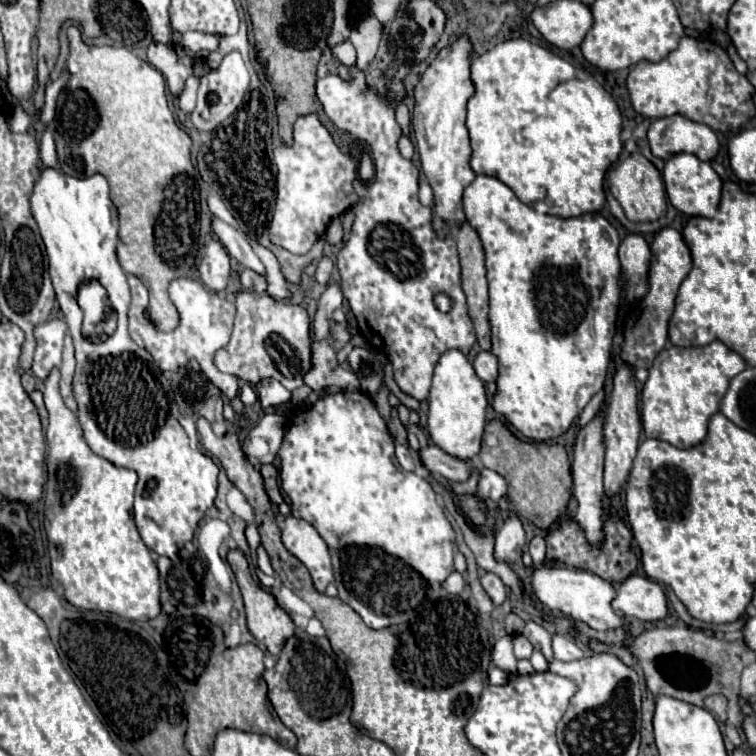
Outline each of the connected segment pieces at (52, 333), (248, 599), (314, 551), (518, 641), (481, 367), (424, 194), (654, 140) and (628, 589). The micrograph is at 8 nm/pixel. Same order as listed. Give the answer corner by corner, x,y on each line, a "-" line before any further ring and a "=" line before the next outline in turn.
53,318
37,326
37,332
35,332
37,350
35,350
35,360
31,368
37,378
47,378
51,368
61,364
65,334
67,334
67,324
59,318
=
231,550
231,552
227,554
227,562
229,562
229,566
231,566
233,574
235,574
235,580
237,580
237,584
239,584
239,590
241,590
241,594
243,594
249,632
257,638
257,642
261,642
261,644
267,646
267,650
269,650
271,656
277,658
279,652
283,650
285,642
287,642
287,640
293,636
293,632
295,632
293,620
289,618
289,614
287,614
283,608
277,606
277,602
275,602
275,598
271,596
269,590
265,590
265,588
261,588
261,586
257,586
257,584
253,582
251,574
249,574
249,564
247,564
243,552
=
287,516
281,538
285,548
305,564
317,592
325,592
327,584
333,580
333,568
327,544
319,532
307,520
=
521,634
513,636
513,646
515,646
515,658
517,658
517,660
531,658
533,646
531,646
531,642
529,642
525,636
521,636
=
479,352
475,362
473,362
473,368
483,382
495,382
495,378
497,378
497,358
491,352
=
419,180
419,202
423,206
433,206
433,192
431,192
431,186
423,180
=
679,114
653,120
647,138
653,156
661,160
669,160
677,152
689,152
709,162
719,150
719,140
709,126
691,122
=
637,574
617,586
617,596
611,606
627,618
639,618
645,622
661,620
667,614
667,600
661,586

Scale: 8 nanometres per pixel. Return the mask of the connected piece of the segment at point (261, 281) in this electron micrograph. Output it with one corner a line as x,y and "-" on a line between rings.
249,268
243,270
241,284
243,284
243,288
247,288
251,292
257,292
257,294
267,292
267,276
265,274
257,274
257,272
249,270

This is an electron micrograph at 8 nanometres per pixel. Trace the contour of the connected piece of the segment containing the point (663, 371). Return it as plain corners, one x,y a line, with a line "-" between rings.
713,342
705,348
669,346
661,350
641,390
641,422
645,436
665,440
677,448
697,446
707,436
707,422
719,412
719,400
727,392
731,378
745,368
745,360
721,342

